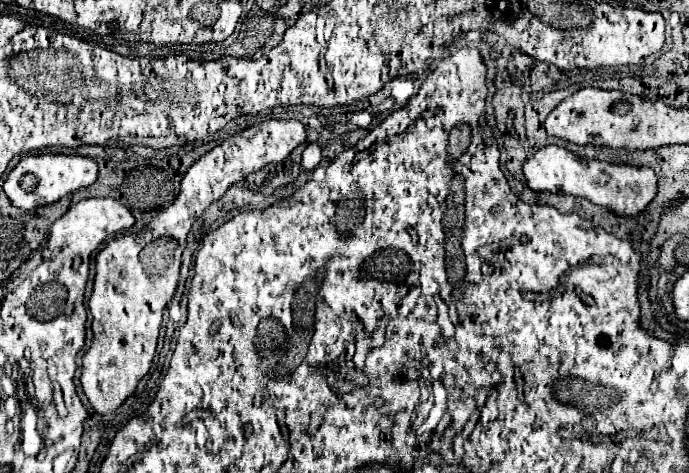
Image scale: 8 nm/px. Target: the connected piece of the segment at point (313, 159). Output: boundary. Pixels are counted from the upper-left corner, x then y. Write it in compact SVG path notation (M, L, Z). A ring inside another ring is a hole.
M308 144L304 154L302 154L302 168L304 170L314 170L322 160L322 152L316 144Z

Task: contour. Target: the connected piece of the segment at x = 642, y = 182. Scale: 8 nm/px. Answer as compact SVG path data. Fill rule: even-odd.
M562 146L540 148L526 164L524 176L534 192L562 192L580 196L610 210L616 216L636 218L656 196L656 174L648 166L618 166L600 160L586 160Z

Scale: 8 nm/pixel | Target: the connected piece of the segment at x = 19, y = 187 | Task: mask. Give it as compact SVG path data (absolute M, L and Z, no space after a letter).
M40 154L24 156L8 174L4 182L4 192L12 206L20 210L32 210L42 204L52 204L66 194L94 184L98 178L98 164L94 158L86 156L66 156L66 154Z

